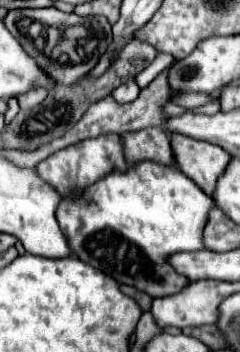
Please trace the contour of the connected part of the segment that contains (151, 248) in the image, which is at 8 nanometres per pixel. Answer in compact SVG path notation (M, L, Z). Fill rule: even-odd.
M141 162L141 166L129 166L125 174L109 174L93 190L93 206L77 206L63 198L57 208L57 220L61 230L67 234L73 252L83 262L93 268L109 274L113 280L135 286L141 292L147 292L151 298L163 298L181 292L191 280L179 274L171 264L169 256L177 252L195 252L205 250L203 230L209 220L209 210L215 206L213 198L199 190L177 166L157 166L155 162Z

